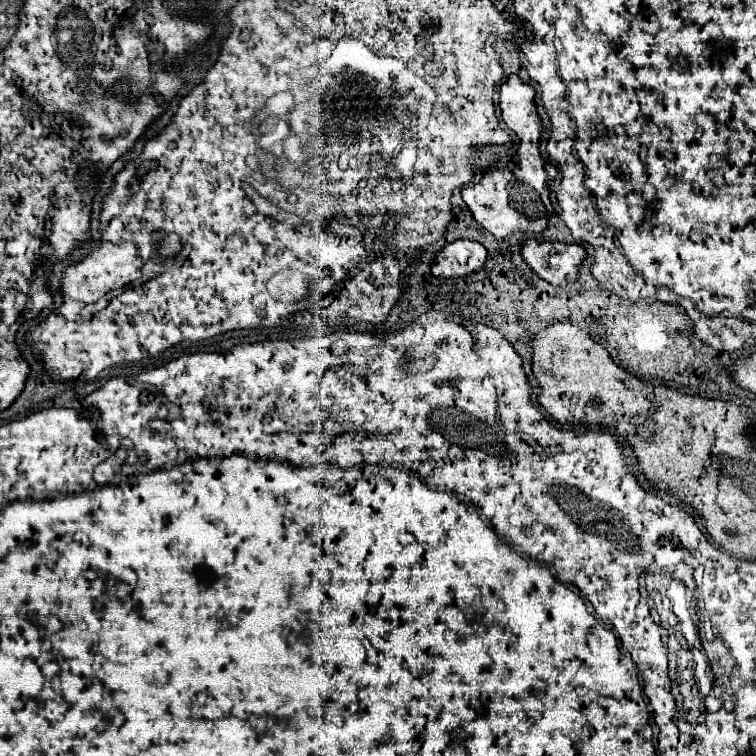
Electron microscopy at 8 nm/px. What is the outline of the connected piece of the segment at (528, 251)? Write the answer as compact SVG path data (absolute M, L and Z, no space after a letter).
M536 238L524 240L522 244L524 262L552 286L566 286L576 282L586 256L588 254L580 244L544 242Z

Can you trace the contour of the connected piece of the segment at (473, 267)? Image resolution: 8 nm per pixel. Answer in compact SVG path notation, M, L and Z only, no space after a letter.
M456 240L446 244L432 262L432 274L438 278L466 278L486 264L486 248L480 242Z

